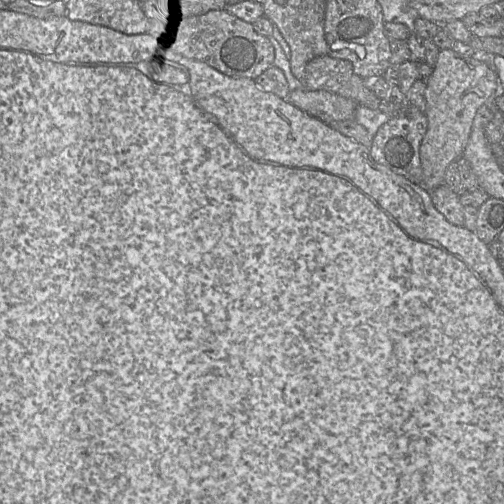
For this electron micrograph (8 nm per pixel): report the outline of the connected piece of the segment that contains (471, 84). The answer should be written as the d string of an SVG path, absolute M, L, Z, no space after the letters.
M452 49L440 50L437 62L433 67L432 75L425 89L425 115L428 120L428 127L420 145L422 185L428 191L445 185L446 170L454 160L463 156L478 109L490 98L495 98L496 101L496 96L499 92L498 76L490 63L464 56Z

